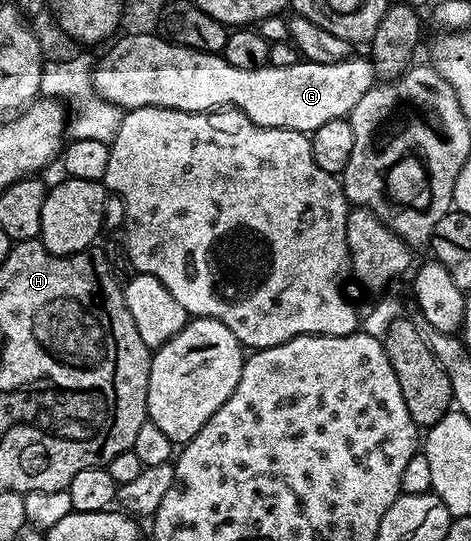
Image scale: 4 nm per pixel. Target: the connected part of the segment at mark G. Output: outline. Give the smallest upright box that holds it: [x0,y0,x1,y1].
[93,32,377,134]

